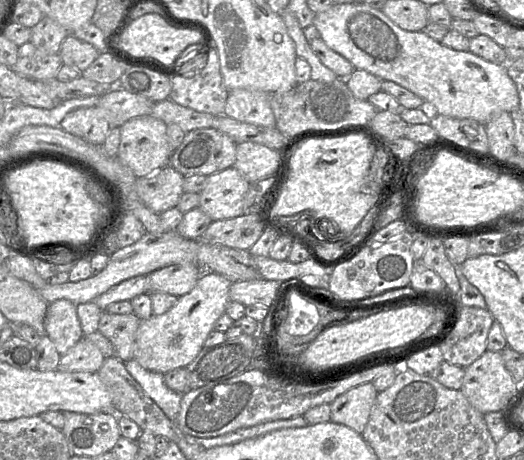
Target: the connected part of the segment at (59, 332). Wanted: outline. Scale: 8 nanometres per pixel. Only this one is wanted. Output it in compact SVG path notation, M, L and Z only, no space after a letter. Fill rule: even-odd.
M67 299L48 304L44 326L60 355L65 354L84 336L77 315L77 305Z

